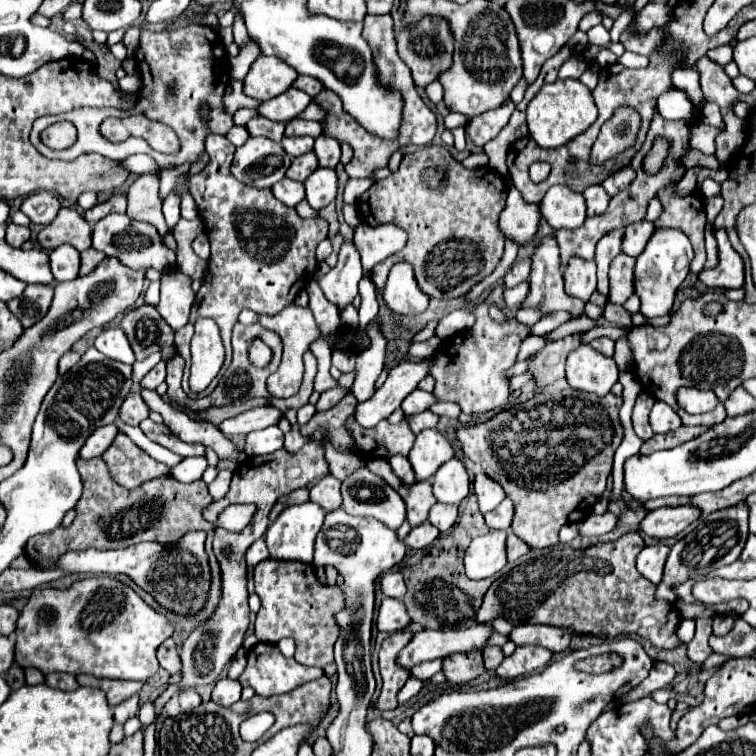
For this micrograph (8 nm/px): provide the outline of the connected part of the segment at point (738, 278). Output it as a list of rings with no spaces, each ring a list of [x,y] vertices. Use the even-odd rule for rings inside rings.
[[[718,229],[714,237],[718,241],[718,263],[712,269],[704,269],[698,279],[706,287],[740,289],[744,285],[744,263],[740,255],[732,249],[724,229]]]

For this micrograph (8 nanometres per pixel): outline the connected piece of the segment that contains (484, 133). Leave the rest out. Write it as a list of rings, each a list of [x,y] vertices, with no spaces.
[[[506,99],[500,107],[486,111],[484,115],[476,115],[476,119],[472,119],[466,127],[466,133],[470,135],[470,139],[478,145],[484,147],[488,141],[492,141],[500,129],[508,123],[510,115],[514,113],[516,103],[512,99]]]

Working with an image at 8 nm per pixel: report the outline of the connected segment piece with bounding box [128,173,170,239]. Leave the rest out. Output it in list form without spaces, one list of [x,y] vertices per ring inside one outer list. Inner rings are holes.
[[[150,173],[140,175],[128,189],[128,217],[136,219],[136,221],[144,221],[144,223],[152,223],[158,231],[160,237],[164,239],[166,233],[170,231],[170,227],[164,221],[164,213],[162,213],[162,199],[160,199],[160,189],[158,189],[158,179]]]

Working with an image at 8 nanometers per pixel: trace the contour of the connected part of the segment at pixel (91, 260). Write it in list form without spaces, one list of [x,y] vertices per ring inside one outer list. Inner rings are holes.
[[[90,247],[88,251],[82,251],[80,257],[82,257],[82,263],[80,263],[80,275],[88,275],[88,273],[90,273],[90,271],[92,271],[106,255]]]

